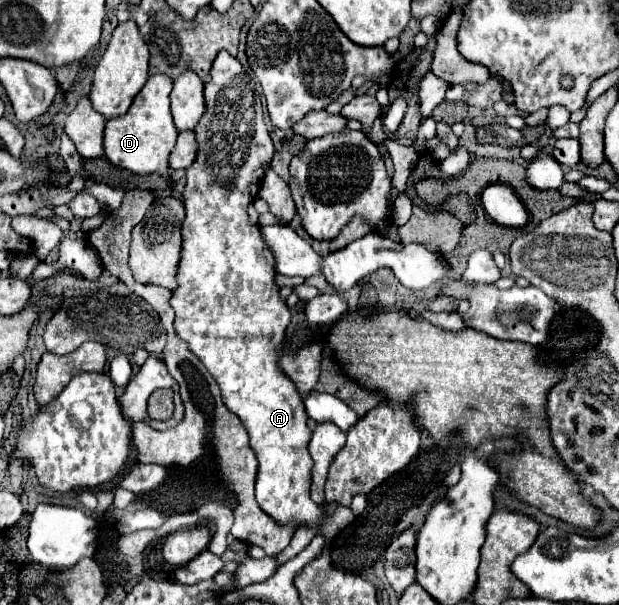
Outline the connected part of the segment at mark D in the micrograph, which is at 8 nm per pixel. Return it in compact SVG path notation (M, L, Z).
M162 73L152 75L134 99L128 113L124 117L108 119L104 129L104 155L110 163L138 175L168 175L168 153L172 151L178 135L178 129L170 113L170 91L172 79L164 77Z

